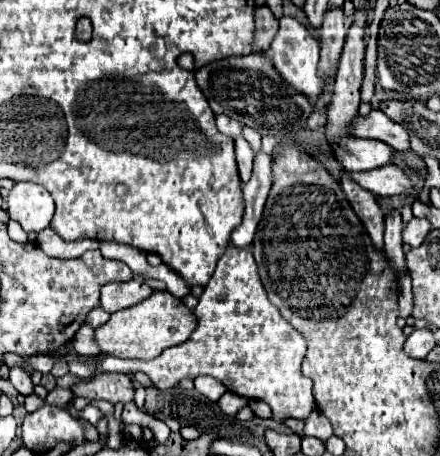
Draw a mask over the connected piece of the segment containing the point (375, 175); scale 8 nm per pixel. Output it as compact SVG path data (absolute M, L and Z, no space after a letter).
M389 165L389 167L379 167L373 171L365 171L365 173L353 173L351 175L361 187L369 189L371 193L375 193L377 197L391 197L391 195L413 195L419 197L419 191L413 187L409 175L397 167L397 165Z

